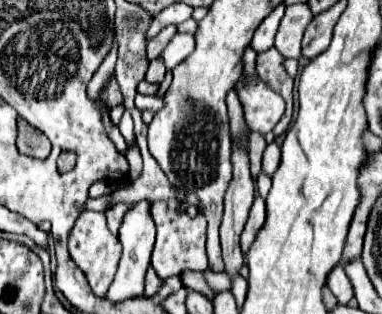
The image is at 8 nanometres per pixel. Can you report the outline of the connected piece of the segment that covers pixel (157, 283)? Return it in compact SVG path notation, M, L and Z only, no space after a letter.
M150 265L145 276L145 294L147 297L154 296L160 290L162 280L155 274L154 268Z

